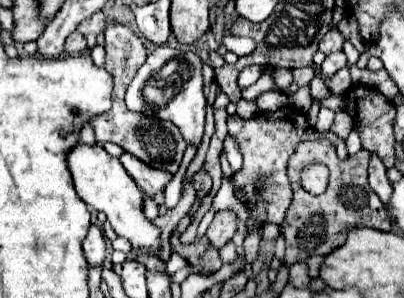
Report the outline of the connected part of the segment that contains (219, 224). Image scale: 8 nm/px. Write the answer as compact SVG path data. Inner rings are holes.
M218 210L212 224L206 230L206 238L212 242L212 246L216 246L218 250L232 240L234 232L236 232L236 214L230 210Z

